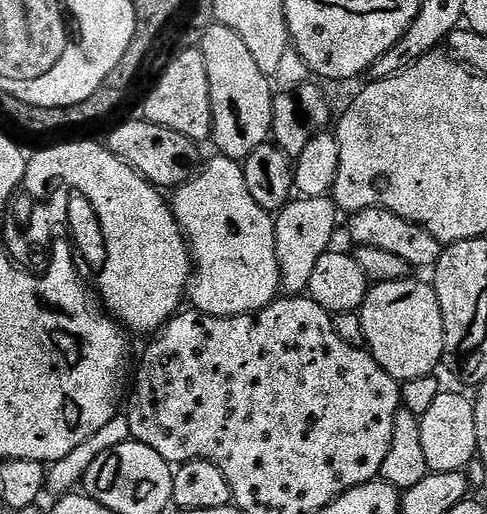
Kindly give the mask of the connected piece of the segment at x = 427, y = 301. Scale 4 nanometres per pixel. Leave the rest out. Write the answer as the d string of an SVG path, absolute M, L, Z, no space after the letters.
M414 278L373 285L358 311L368 353L401 384L434 374L444 362L444 325L438 296L429 283L415 282Z

